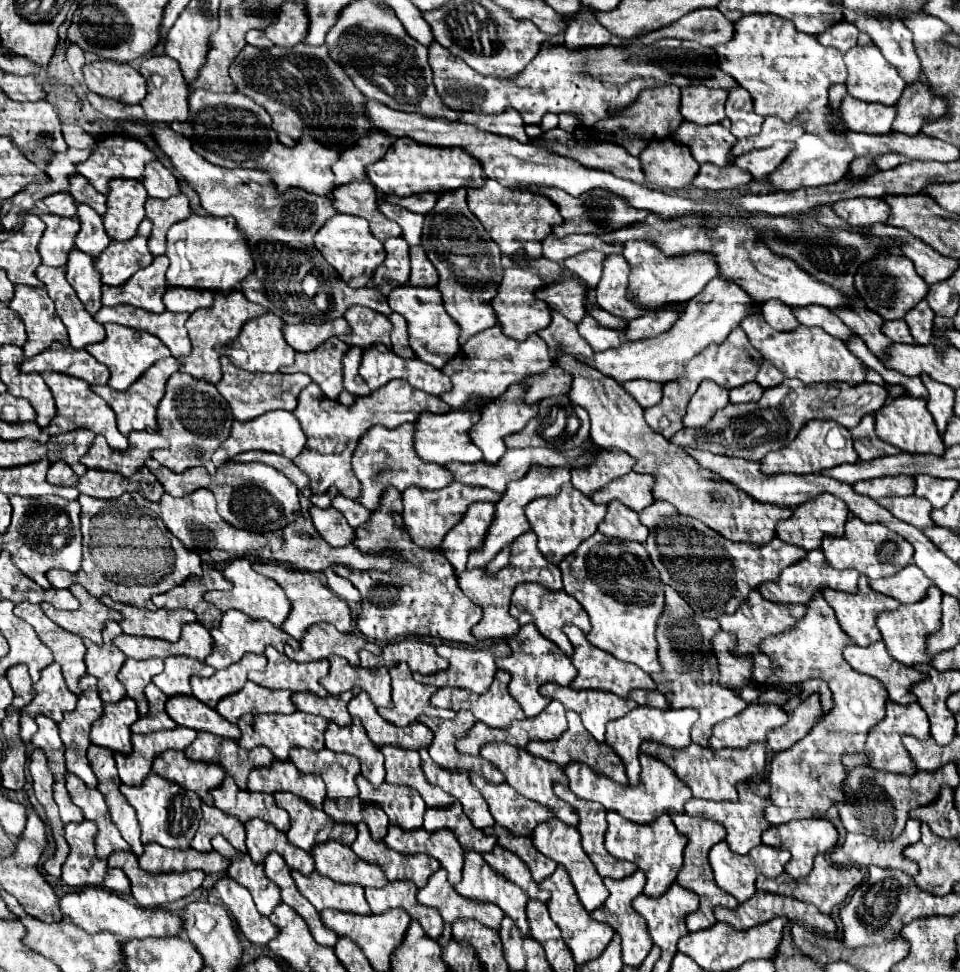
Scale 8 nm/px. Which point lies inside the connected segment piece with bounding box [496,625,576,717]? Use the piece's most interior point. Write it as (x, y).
(535, 660)

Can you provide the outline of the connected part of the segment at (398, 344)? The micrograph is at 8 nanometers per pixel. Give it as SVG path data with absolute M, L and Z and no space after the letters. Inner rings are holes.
M392 313L388 319L392 321L392 351L402 359L412 359L414 351L408 345L408 331L406 331L408 323L404 323L404 319L398 313Z

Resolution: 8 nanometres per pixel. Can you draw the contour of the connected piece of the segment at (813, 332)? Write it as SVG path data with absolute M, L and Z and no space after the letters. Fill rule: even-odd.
M748 315L746 319L742 319L740 327L746 331L750 343L764 355L764 359L770 361L776 369L780 369L784 377L790 377L790 379L794 377L804 383L832 383L832 381L844 381L848 385L864 383L868 367L848 351L842 339L828 335L820 327L800 325L790 333L780 333L780 331L774 331L764 321L762 315Z

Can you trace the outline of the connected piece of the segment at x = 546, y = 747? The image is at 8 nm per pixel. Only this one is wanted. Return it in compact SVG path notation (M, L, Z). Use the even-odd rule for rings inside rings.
M568 711L568 729L564 731L564 735L560 735L560 739L552 739L548 743L532 741L532 743L528 743L526 751L536 757L558 763L560 767L566 767L568 761L582 761L582 763L590 765L596 773L606 775L606 777L614 779L616 783L622 783L622 785L628 783L626 773L624 773L624 763L620 761L620 757L606 743L596 743L596 739L592 739L592 735L588 735L588 731L584 731L584 725L580 723L580 715L576 715L576 711Z

